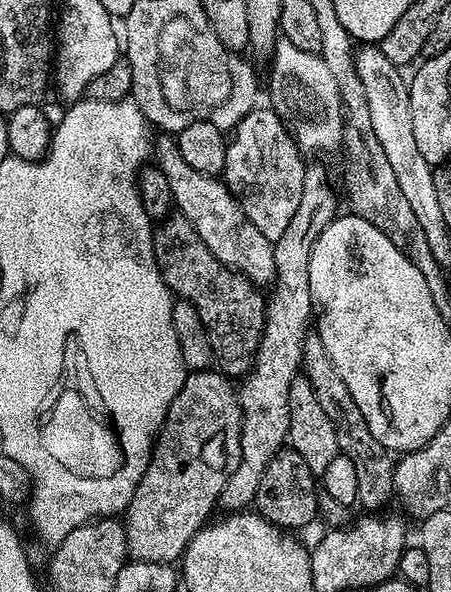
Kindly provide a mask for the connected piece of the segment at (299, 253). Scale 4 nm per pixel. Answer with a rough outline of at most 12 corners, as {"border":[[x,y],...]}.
{"border":[[318,167],[273,240],[254,364],[237,388],[240,461],[223,512],[247,510],[287,446],[288,385],[312,321],[308,257],[339,210]]}

